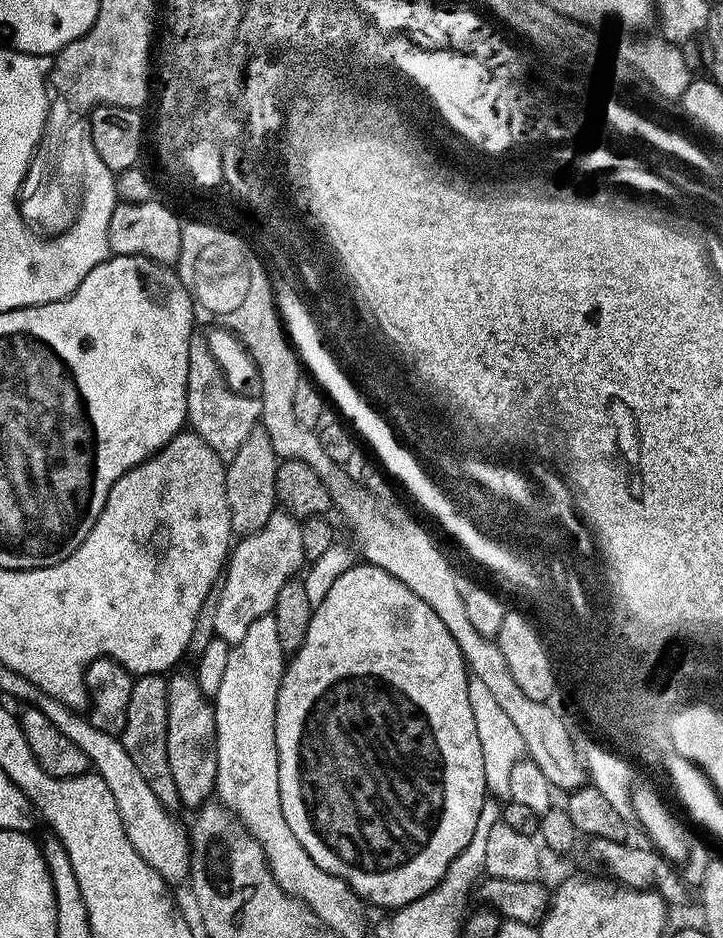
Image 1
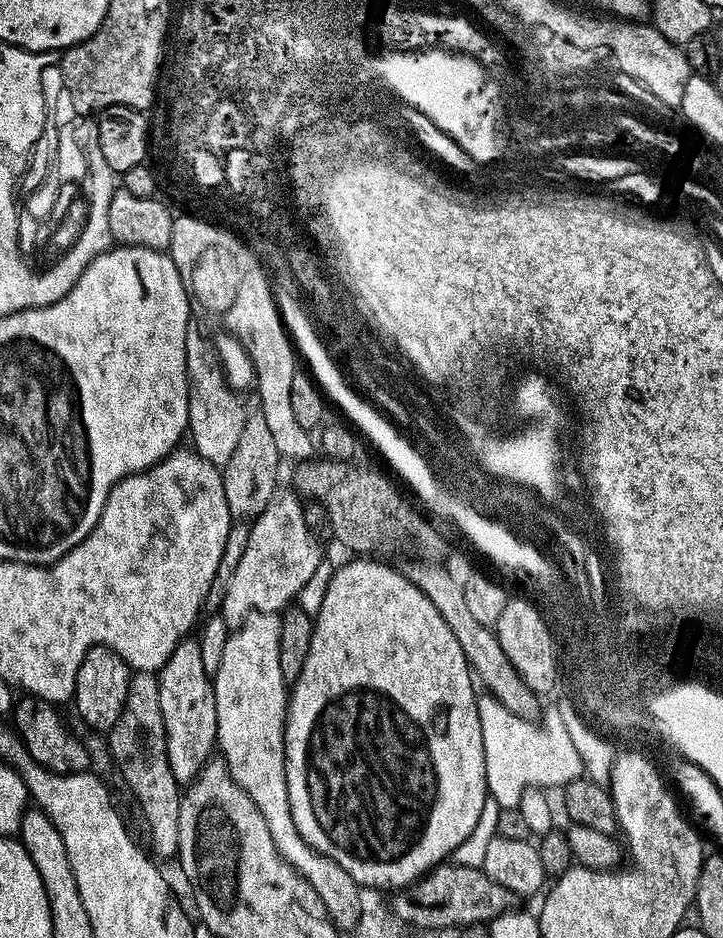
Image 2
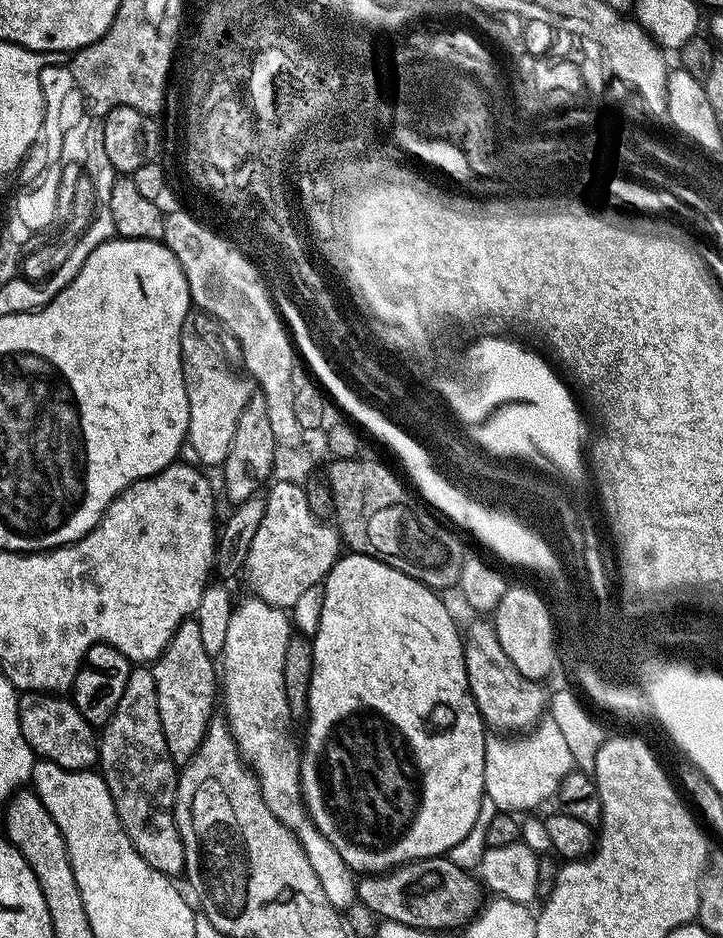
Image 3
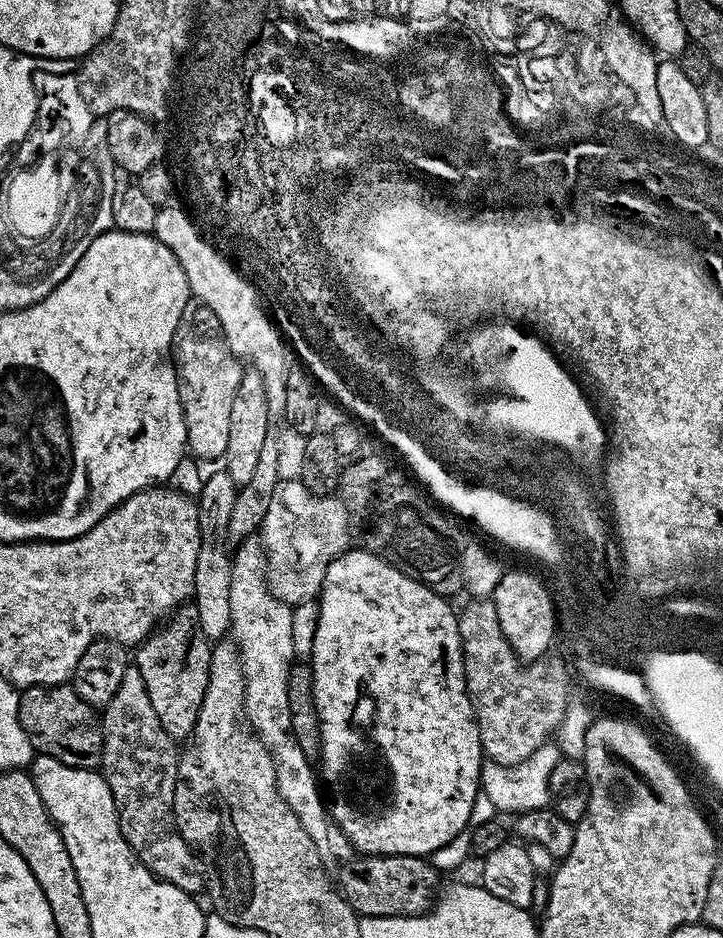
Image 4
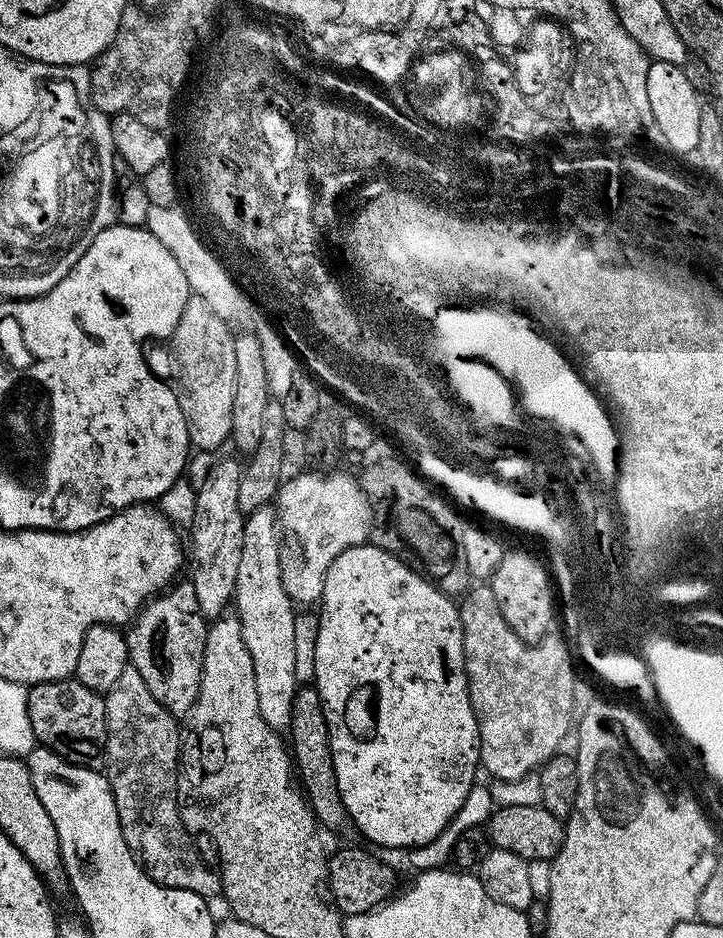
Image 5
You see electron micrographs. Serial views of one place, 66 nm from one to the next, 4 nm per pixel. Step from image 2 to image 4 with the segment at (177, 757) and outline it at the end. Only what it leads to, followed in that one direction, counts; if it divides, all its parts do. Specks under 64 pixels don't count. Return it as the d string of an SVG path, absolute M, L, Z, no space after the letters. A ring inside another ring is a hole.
M185 602L175 609L141 644L134 648L134 667L142 674L142 682L146 682L146 694L150 694L150 702L154 706L154 714L162 722L162 730L170 734L170 738L177 742L187 741L194 730L194 722L198 722L198 710L202 710L202 698L206 698L206 682L210 682L210 658L212 657L212 644L202 634L202 626L198 626L198 610L195 603Z

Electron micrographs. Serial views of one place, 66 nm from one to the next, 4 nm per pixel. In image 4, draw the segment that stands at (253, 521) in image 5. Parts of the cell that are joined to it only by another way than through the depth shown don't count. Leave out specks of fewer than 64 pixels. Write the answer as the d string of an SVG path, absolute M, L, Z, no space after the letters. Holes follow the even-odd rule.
M255 535L247 537L235 547L232 552L232 563L230 636L240 649L240 661L244 671L244 715L249 728L267 746L268 753L272 756L276 767L278 794L282 794L286 806L290 806L290 810L298 814L302 830L310 834L316 849L324 854L328 848L330 817L322 799L321 789L318 787L318 776L313 763L308 756L302 754L302 746L298 746L298 738L294 738L294 730L290 726L290 698L286 698L290 670L297 659L294 634L290 634L292 608L274 598L274 594L268 591L266 579L268 567L264 547Z

